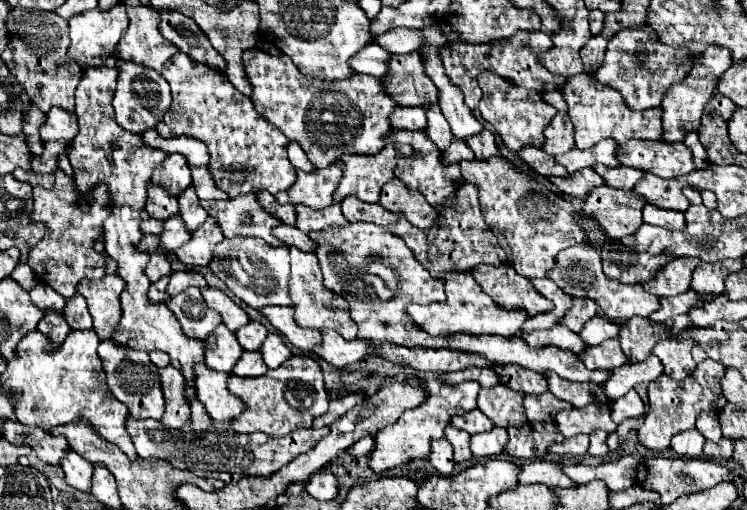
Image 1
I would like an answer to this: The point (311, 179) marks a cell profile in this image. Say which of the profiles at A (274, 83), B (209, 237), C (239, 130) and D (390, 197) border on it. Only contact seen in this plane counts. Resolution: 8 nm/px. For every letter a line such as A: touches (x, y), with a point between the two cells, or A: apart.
A: touches (325, 166)
B: apart
C: touches (291, 186)
D: apart

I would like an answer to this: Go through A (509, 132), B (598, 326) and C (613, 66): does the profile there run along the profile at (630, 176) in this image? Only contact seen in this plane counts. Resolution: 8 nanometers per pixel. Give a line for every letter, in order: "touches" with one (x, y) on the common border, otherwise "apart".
A: apart
B: apart
C: apart

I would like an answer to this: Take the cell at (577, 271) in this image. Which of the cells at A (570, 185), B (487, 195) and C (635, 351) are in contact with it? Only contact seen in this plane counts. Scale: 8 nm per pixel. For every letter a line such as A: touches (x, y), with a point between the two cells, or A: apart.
A: apart
B: touches (561, 253)
C: touches (633, 317)

